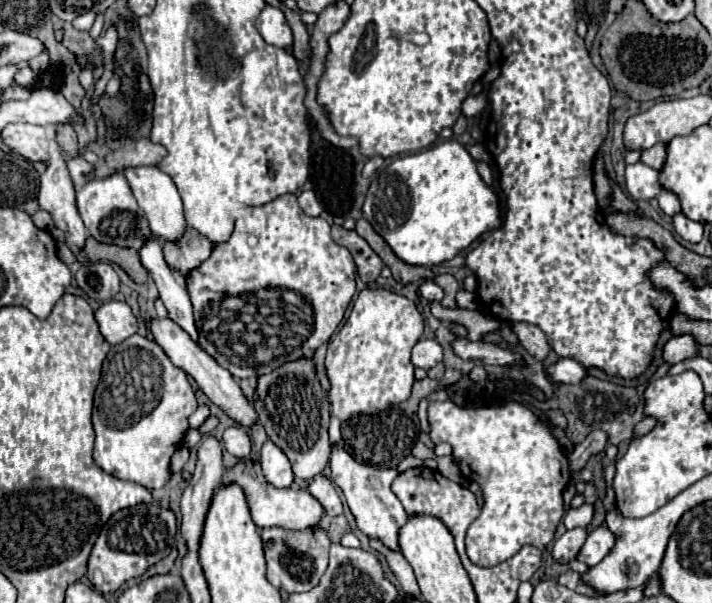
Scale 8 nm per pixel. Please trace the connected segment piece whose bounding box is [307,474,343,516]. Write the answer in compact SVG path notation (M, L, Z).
M317 474L311 484L307 486L307 490L321 502L321 506L325 508L325 512L329 516L337 516L343 512L343 506L341 506L341 500L337 496L337 490L333 486L333 482L329 478L325 478L323 474Z

